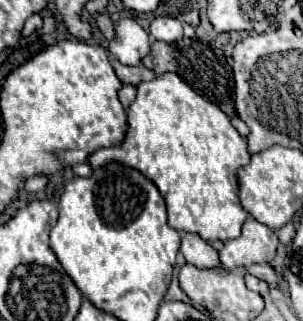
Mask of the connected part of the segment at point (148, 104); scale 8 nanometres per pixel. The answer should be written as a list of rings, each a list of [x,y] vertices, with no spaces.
[[[163,74],[151,82],[141,82],[137,86],[137,98],[127,110],[127,132],[119,146],[99,148],[89,154],[87,164],[91,168],[99,168],[107,162],[121,162],[139,172],[143,172],[149,180],[155,182],[161,196],[167,204],[169,226],[179,232],[195,232],[203,240],[233,240],[241,236],[241,226],[247,220],[249,212],[239,202],[239,182],[237,170],[247,166],[251,160],[247,140],[239,136],[233,128],[229,116],[215,106],[213,102],[201,98],[193,88],[189,88],[177,74]]]

